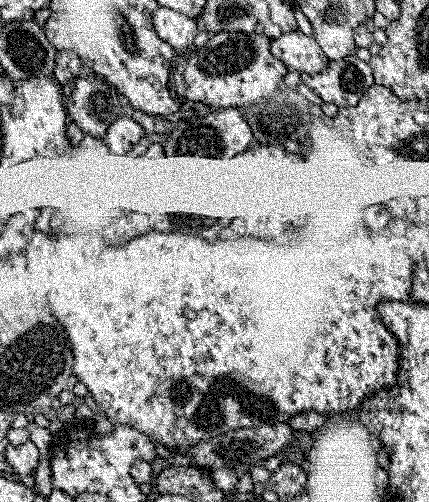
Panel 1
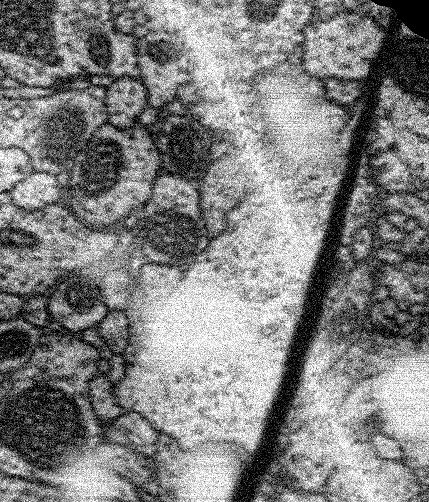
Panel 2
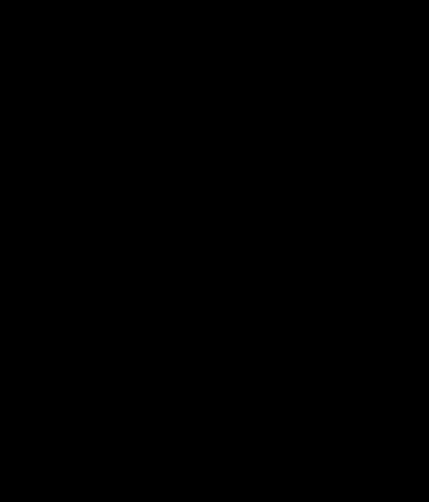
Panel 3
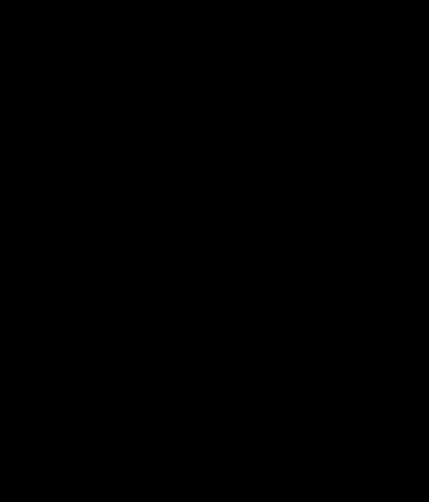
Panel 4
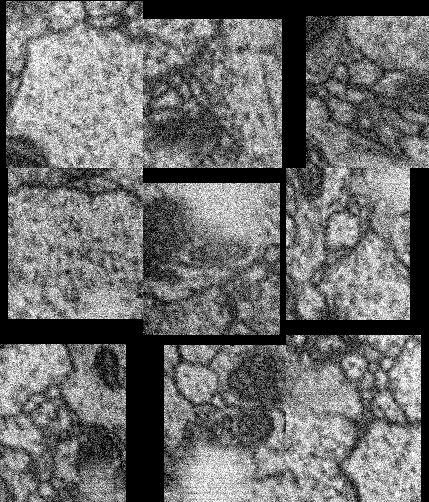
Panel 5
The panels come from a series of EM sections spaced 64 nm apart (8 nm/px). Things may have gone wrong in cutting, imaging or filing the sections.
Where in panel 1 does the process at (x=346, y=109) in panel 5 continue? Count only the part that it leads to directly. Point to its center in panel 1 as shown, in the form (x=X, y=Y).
(x=24, y=459)

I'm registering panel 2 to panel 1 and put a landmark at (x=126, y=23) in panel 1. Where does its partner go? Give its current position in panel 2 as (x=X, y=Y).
(x=15, y=233)

